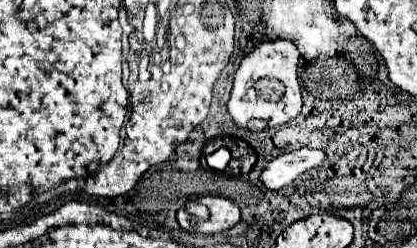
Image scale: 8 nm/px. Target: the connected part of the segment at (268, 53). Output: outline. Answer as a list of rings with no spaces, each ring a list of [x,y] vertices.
[[[289,40],[265,42],[259,44],[251,54],[247,54],[239,70],[235,72],[231,98],[227,102],[231,120],[239,128],[261,132],[297,118],[303,106],[301,86],[297,78],[297,64],[299,64],[299,50]]]

